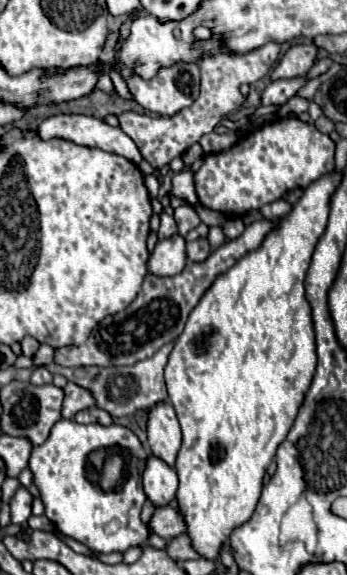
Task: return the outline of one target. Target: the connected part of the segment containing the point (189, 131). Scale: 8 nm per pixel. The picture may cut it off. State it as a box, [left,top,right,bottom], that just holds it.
[117,42,281,170]

